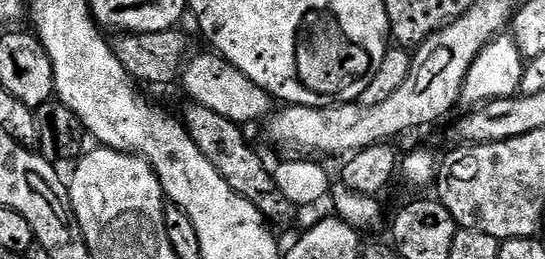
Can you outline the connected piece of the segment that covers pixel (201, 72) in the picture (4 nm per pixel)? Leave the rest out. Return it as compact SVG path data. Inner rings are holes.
M209 53L192 60L182 73L182 86L189 93L191 100L202 107L210 107L210 111L218 111L218 115L226 115L226 119L237 123L244 121L260 121L263 117L271 118L274 98L267 93L254 79L242 75L238 67L234 67L223 57Z

